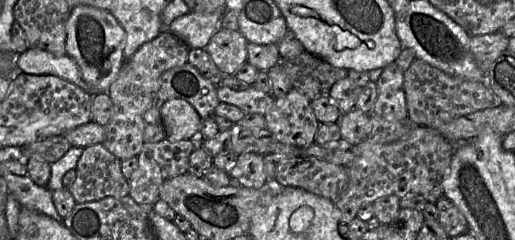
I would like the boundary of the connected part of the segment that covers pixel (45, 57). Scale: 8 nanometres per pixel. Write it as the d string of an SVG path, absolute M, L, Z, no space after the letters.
M29 48L17 56L16 64L22 73L57 76L87 90L77 63L68 54L55 56L41 49Z

